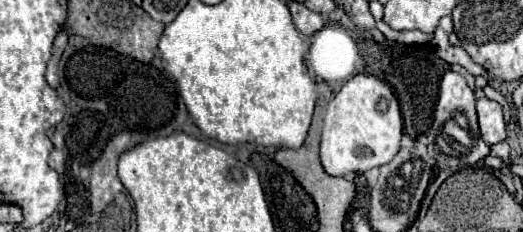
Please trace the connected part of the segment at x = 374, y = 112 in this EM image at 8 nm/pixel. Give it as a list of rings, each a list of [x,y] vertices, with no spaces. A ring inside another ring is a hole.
[[[357,74],[341,86],[327,106],[319,149],[321,164],[331,176],[367,172],[393,160],[399,152],[401,136],[403,118],[391,88],[371,74]]]

